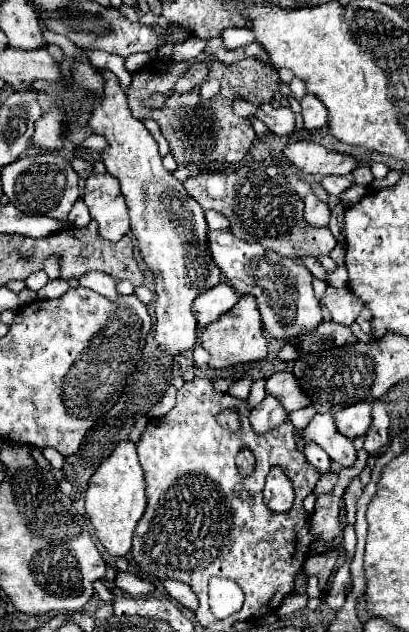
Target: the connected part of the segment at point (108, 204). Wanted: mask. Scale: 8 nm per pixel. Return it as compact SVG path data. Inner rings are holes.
M91 174L85 180L83 202L89 206L91 218L99 224L99 236L117 242L131 228L127 204L119 190L119 180L105 174Z

